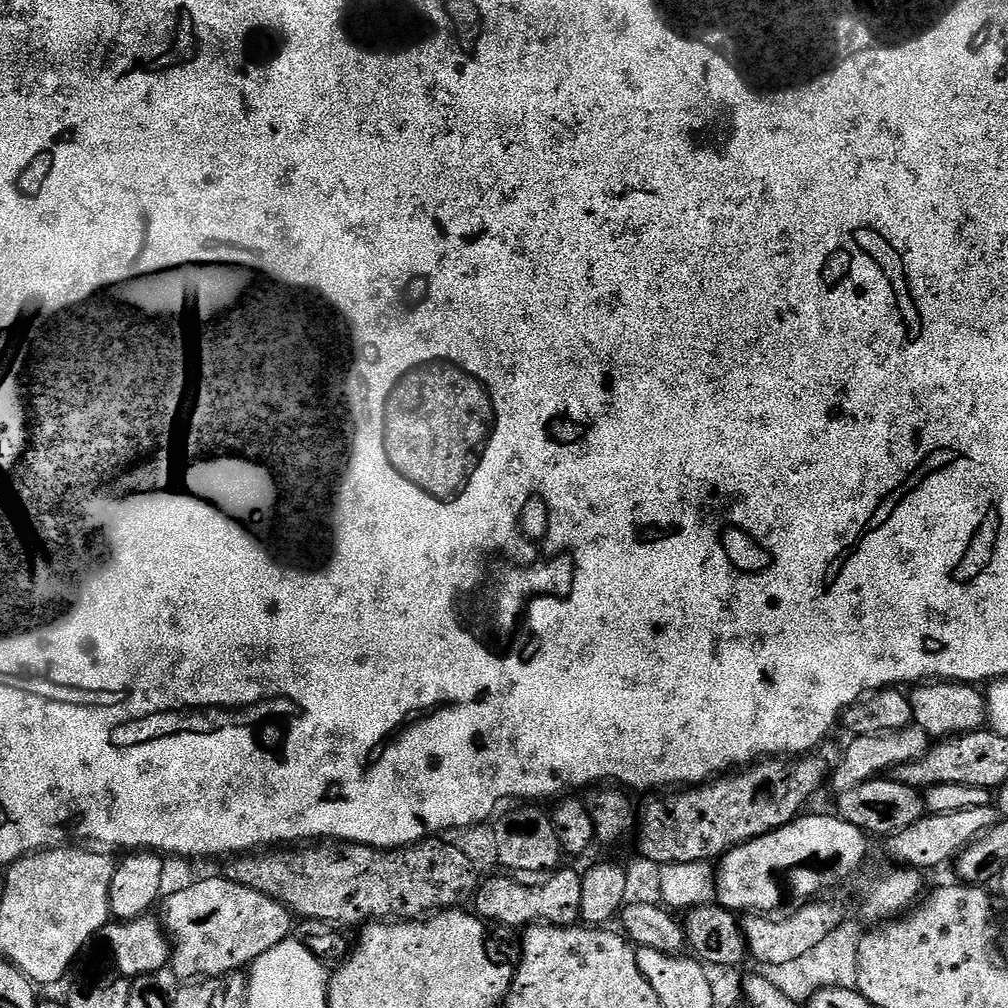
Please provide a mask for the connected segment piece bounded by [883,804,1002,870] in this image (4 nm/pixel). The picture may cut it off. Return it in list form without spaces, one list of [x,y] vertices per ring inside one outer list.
[[[992,804],[970,806],[970,810],[954,810],[950,814],[926,814],[912,826],[887,837],[883,841],[888,856],[896,866],[907,866],[917,870],[940,868],[944,863],[953,861],[957,854],[970,842],[974,842],[983,832],[989,832],[1000,823],[1002,817]]]

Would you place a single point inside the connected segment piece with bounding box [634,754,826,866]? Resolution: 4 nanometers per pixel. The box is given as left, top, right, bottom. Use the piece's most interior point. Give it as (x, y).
(699, 823)

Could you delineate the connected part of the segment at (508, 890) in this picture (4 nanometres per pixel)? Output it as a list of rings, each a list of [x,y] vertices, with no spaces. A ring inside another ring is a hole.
[[[567,866],[553,871],[541,884],[519,884],[519,879],[508,874],[492,876],[481,883],[474,893],[475,915],[493,925],[523,930],[534,924],[572,926],[580,920],[582,875]]]

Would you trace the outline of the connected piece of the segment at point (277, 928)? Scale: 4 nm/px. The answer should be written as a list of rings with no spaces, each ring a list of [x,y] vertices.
[[[220,874],[188,884],[166,900],[162,927],[170,941],[170,968],[184,982],[247,969],[294,928],[293,913],[279,900],[225,880]]]

